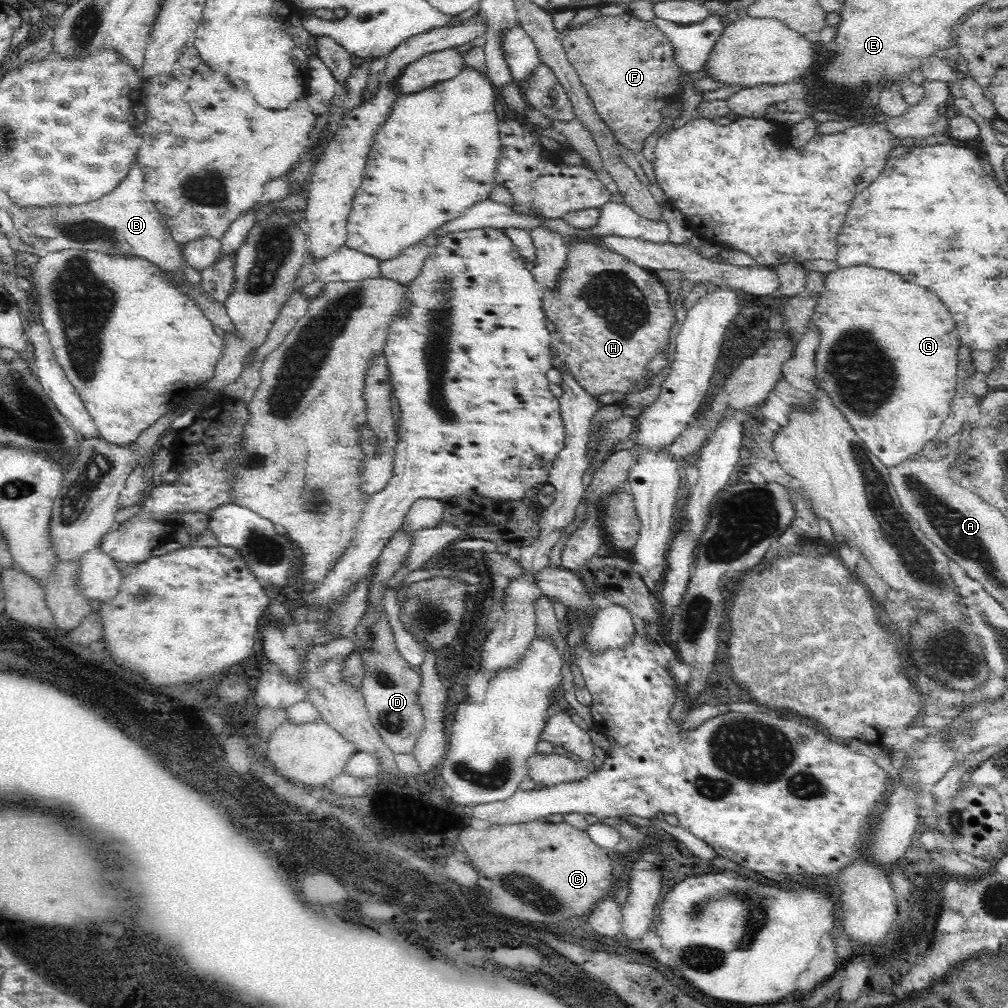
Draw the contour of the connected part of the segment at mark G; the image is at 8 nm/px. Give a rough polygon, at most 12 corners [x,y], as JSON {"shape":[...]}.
{"shape":[[826,275],[819,389],[884,466],[940,430],[963,346],[932,291]]}

